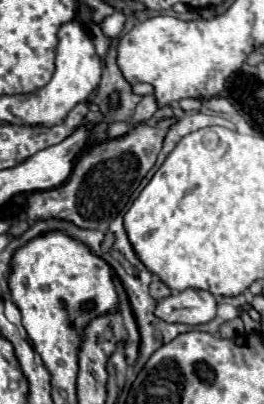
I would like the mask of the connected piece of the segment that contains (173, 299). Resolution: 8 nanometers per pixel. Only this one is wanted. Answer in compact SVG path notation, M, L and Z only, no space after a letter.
M182 290L160 300L154 314L166 322L204 324L216 316L216 298L206 290Z

